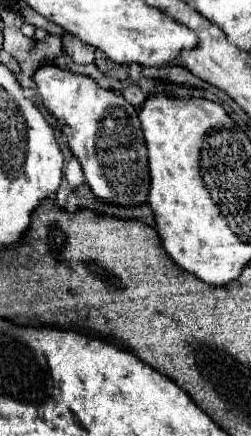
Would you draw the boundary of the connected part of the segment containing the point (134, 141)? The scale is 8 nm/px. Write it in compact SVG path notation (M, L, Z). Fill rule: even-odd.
M51 64L41 66L33 80L37 84L37 94L43 106L57 118L63 134L69 140L69 148L73 156L81 162L91 192L103 202L117 204L117 206L145 204L149 194L149 162L147 162L147 148L145 148L145 138L141 132L139 118L137 118L137 110L123 96L117 96L115 92L97 86L93 78L83 74L73 74L69 70L63 70Z

